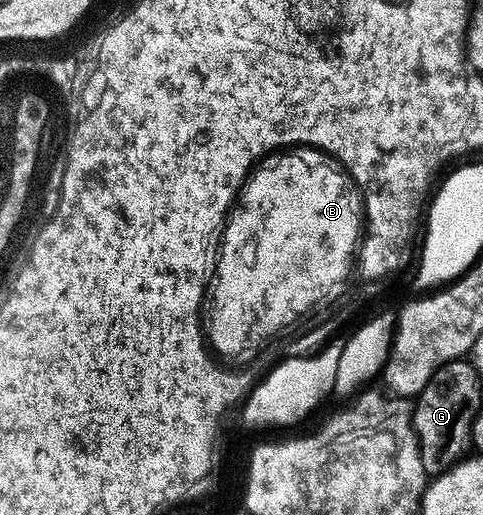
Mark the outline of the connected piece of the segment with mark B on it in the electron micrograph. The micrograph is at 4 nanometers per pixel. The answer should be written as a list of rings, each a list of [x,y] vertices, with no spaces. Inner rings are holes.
[[[283,148],[257,163],[250,177],[248,192],[242,194],[239,210],[234,210],[234,222],[226,234],[226,250],[218,250],[218,274],[210,274],[210,314],[202,314],[202,322],[194,322],[198,326],[198,346],[202,346],[202,354],[206,354],[206,362],[218,370],[218,374],[226,374],[226,358],[250,358],[254,350],[258,350],[258,342],[266,342],[274,330],[282,330],[282,326],[290,326],[294,318],[306,318],[314,306],[328,304],[328,299],[336,296],[336,292],[344,284],[346,273],[350,271],[352,251],[358,246],[358,198],[350,174],[340,163],[334,161],[323,150],[313,148]]]

